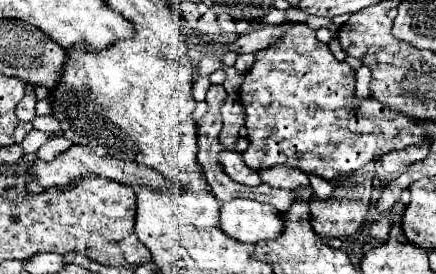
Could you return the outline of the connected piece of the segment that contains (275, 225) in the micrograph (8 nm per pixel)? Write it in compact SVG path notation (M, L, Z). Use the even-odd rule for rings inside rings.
M233 198L225 202L221 206L219 224L227 236L251 244L271 240L283 230L283 220L273 206L249 198Z

